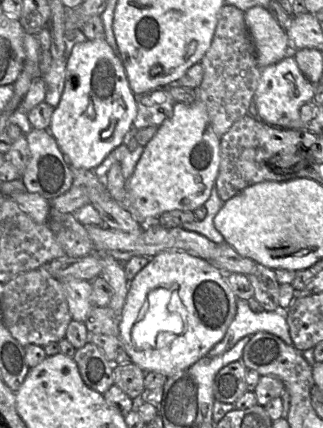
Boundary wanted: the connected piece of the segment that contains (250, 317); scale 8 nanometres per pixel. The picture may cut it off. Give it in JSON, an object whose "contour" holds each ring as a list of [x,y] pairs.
{"contour":[[[237,299],[237,310],[234,320],[230,324],[225,336],[211,348],[208,357],[213,358],[230,350],[240,339],[253,336],[259,332],[267,332],[281,338],[292,345],[287,318],[276,311],[254,313],[247,301]]]}

